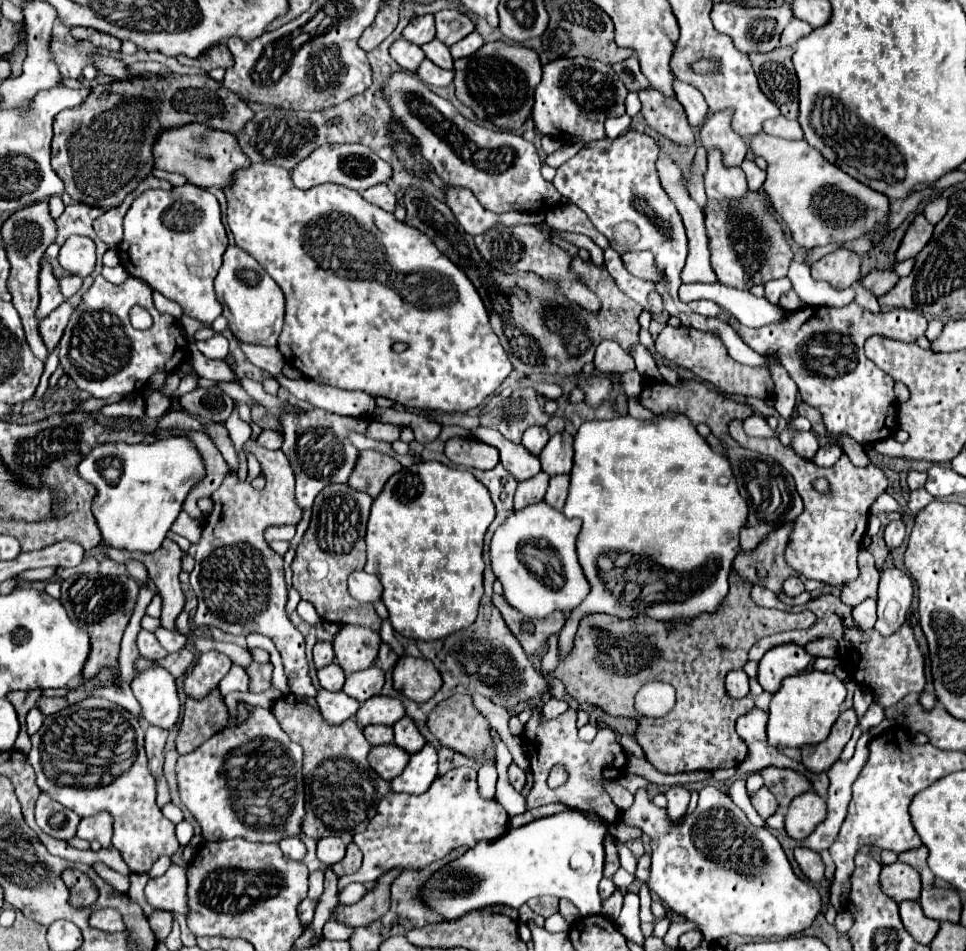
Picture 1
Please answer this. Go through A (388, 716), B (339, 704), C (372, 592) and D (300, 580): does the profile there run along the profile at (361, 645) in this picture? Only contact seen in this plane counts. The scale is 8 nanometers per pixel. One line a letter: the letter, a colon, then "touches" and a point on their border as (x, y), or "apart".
A: apart
B: apart
C: apart
D: touches (361, 624)

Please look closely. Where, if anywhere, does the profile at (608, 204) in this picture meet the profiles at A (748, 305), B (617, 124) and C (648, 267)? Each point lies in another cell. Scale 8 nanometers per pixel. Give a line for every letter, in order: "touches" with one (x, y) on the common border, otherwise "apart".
A: touches (679, 298)
B: touches (617, 136)
C: touches (655, 263)

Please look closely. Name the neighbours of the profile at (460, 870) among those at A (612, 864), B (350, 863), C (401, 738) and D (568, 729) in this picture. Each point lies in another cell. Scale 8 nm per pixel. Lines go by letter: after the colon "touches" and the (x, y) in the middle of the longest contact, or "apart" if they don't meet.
A: touches (604, 854)
B: apart
C: apart
D: touches (592, 812)

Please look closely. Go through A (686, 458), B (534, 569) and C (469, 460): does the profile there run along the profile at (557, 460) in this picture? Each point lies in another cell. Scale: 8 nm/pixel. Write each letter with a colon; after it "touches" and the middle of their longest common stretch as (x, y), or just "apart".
A: touches (573, 451)
B: apart
C: apart

